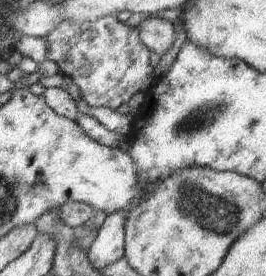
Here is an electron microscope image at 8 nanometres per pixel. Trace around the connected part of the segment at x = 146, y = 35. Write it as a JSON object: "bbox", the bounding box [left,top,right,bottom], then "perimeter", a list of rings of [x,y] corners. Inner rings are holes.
{"bbox":[139,16,178,56],"perimeter":[[[149,16],[139,26],[141,42],[159,56],[166,54],[176,40],[178,31],[177,25],[173,25],[168,20],[161,20],[157,16]]]}

